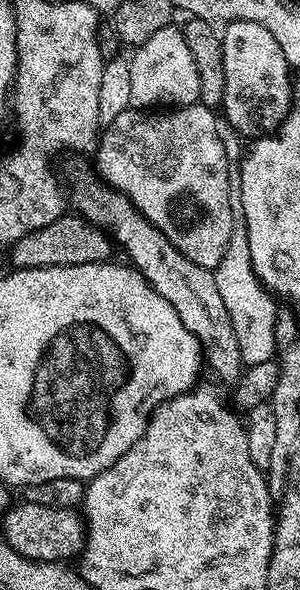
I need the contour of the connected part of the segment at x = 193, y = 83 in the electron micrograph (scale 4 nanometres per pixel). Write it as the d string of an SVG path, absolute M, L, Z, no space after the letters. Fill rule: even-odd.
M174 24L161 27L153 39L138 46L134 53L135 58L130 58L127 74L134 108L151 111L156 107L182 107L199 101L201 79L197 75L197 63L193 63L193 51L189 51L182 28Z

